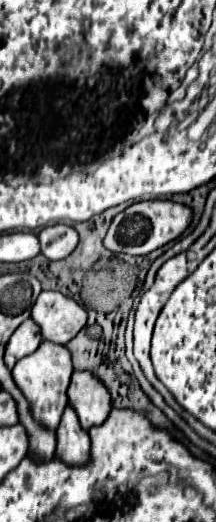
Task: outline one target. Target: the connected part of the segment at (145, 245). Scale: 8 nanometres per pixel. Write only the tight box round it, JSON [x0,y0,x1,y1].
[104,199,194,255]

